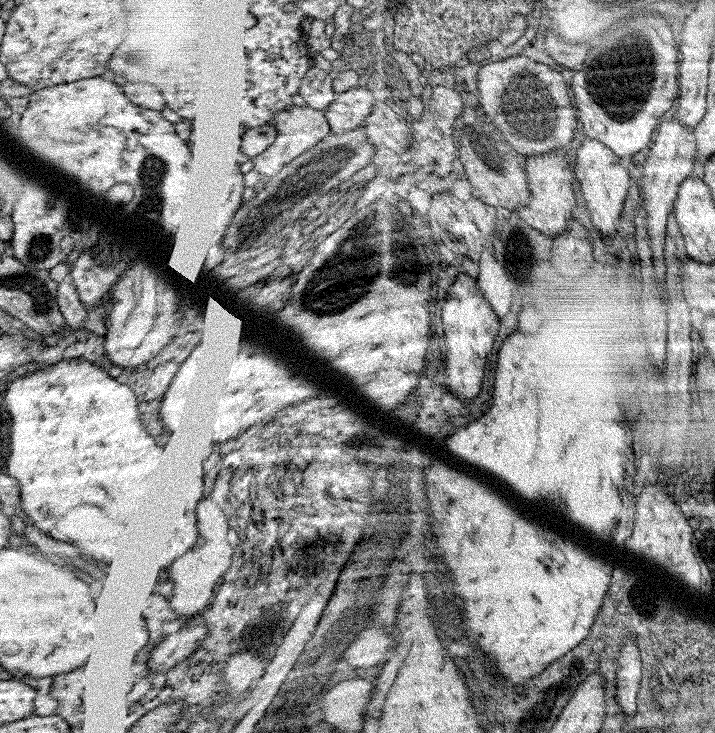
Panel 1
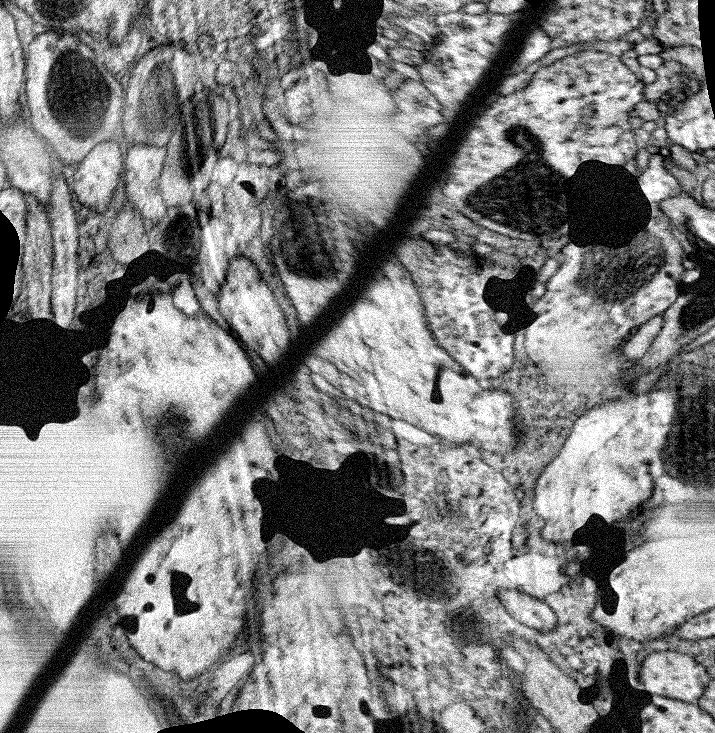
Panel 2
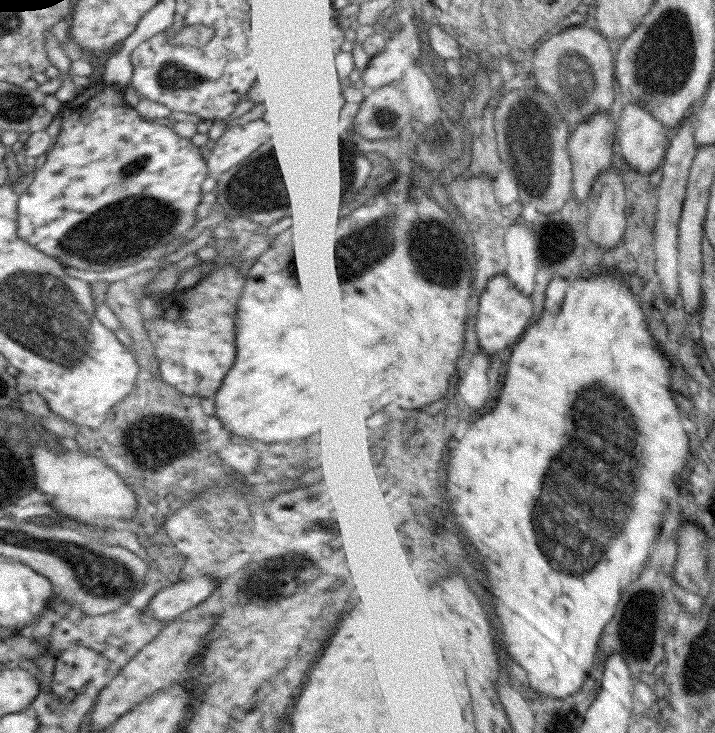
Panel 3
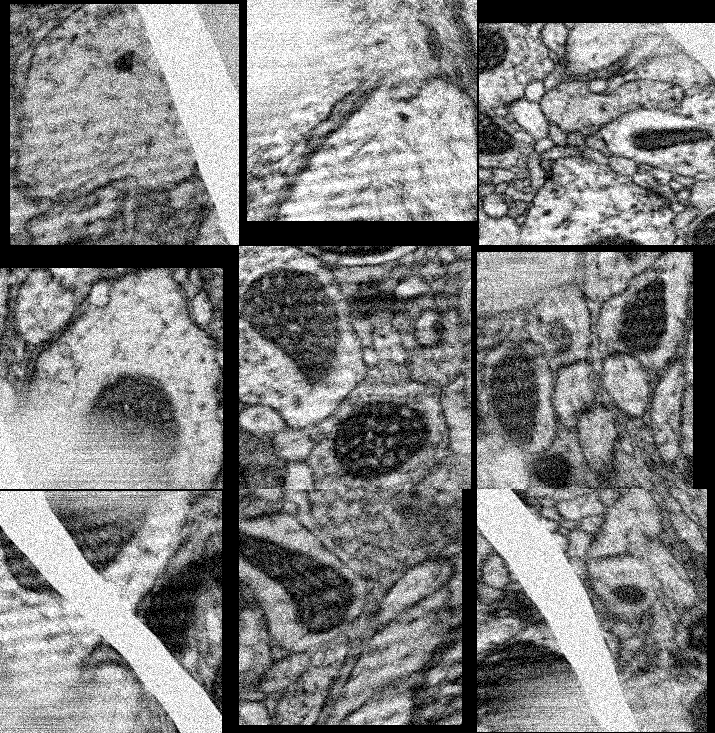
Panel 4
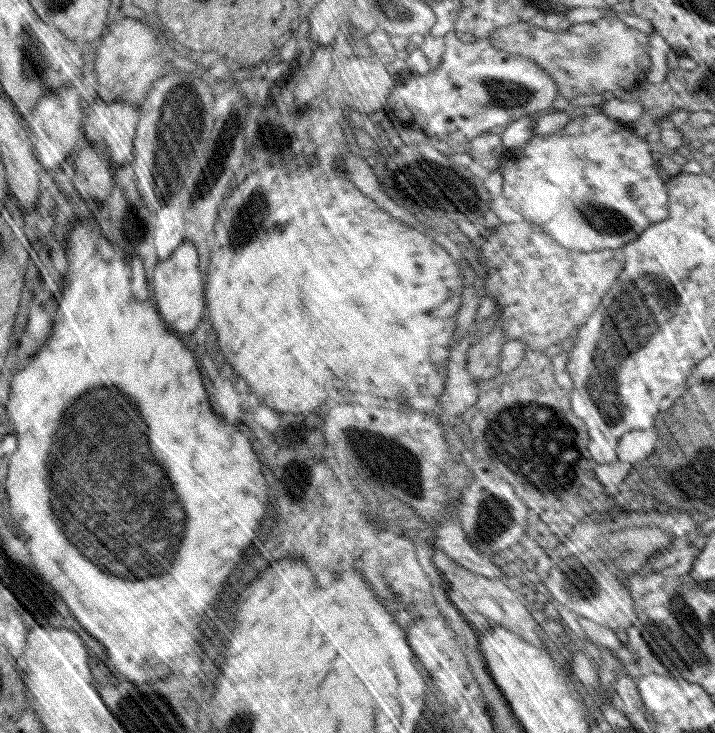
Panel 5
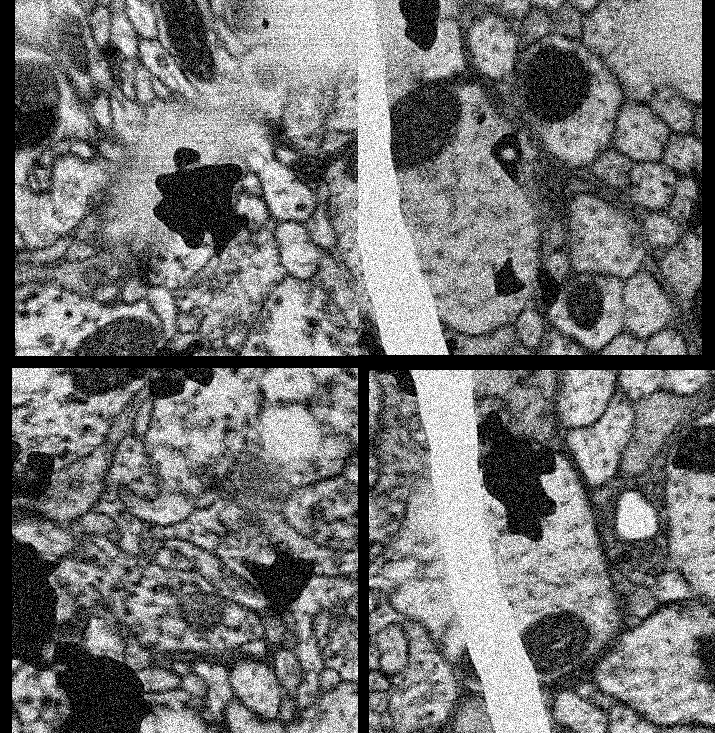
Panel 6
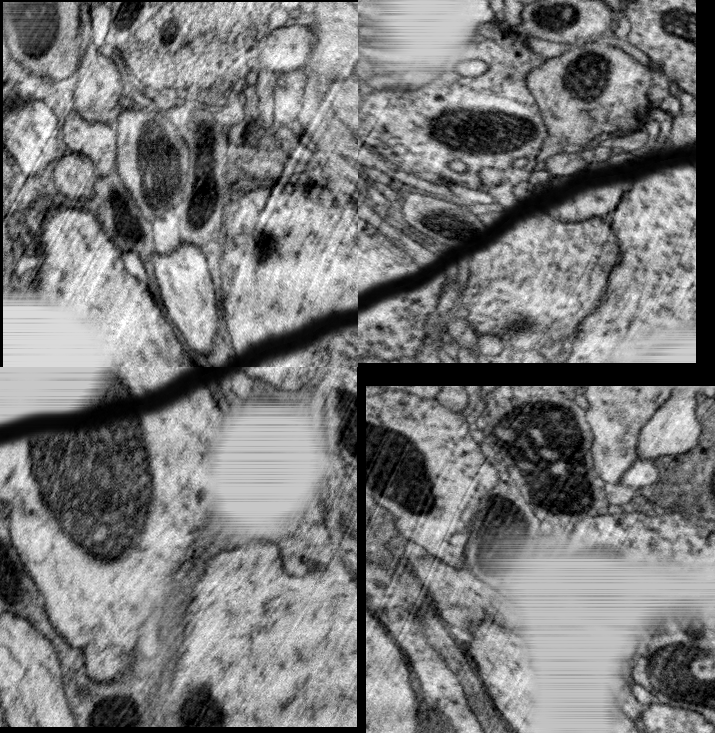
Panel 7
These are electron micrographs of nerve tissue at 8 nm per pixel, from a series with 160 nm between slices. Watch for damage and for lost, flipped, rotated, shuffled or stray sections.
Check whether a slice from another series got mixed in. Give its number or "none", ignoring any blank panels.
6

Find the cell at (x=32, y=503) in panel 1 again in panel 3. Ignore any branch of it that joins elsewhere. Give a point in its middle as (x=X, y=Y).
(x=87, y=491)

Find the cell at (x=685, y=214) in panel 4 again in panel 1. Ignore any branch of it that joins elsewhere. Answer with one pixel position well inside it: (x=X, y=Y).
(x=297, y=130)

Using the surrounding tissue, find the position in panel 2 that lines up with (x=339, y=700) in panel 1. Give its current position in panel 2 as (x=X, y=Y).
(x=394, y=699)

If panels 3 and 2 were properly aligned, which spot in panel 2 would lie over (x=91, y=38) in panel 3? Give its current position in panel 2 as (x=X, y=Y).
(x=604, y=7)

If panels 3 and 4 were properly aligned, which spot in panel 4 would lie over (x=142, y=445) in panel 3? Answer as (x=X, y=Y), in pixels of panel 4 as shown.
(x=368, y=440)

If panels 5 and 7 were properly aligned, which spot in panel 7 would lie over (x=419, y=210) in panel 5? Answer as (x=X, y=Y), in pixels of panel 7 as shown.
(x=429, y=240)

